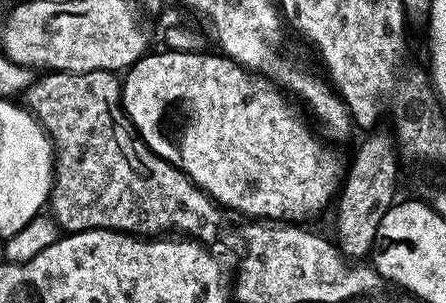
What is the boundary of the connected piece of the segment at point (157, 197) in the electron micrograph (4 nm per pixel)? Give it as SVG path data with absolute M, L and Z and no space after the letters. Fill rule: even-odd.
M48 70L33 79L28 91L23 93L22 100L28 111L52 137L56 171L50 197L50 212L65 233L85 232L91 228L113 228L145 238L156 238L161 234L187 234L192 238L208 238L204 236L214 235L216 227L230 216L229 209L217 204L171 159L163 160L161 153L141 138L124 113L122 80L117 73L106 70Z

